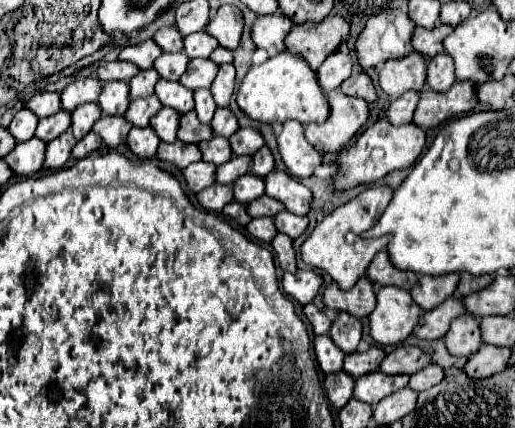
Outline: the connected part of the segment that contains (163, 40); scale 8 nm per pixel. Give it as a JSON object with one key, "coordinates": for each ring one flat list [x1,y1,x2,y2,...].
{"coordinates":[[165,26,157,30,153,40,165,50,165,52,181,52,183,50,183,36,175,26]]}

